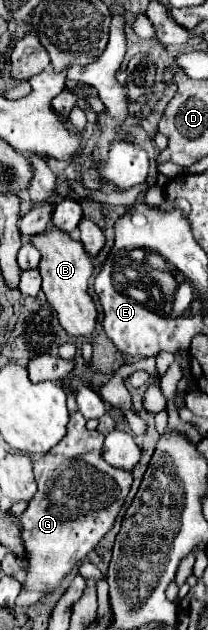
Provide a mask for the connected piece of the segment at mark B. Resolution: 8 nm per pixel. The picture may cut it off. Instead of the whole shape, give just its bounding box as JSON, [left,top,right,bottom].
[32,228,98,338]

